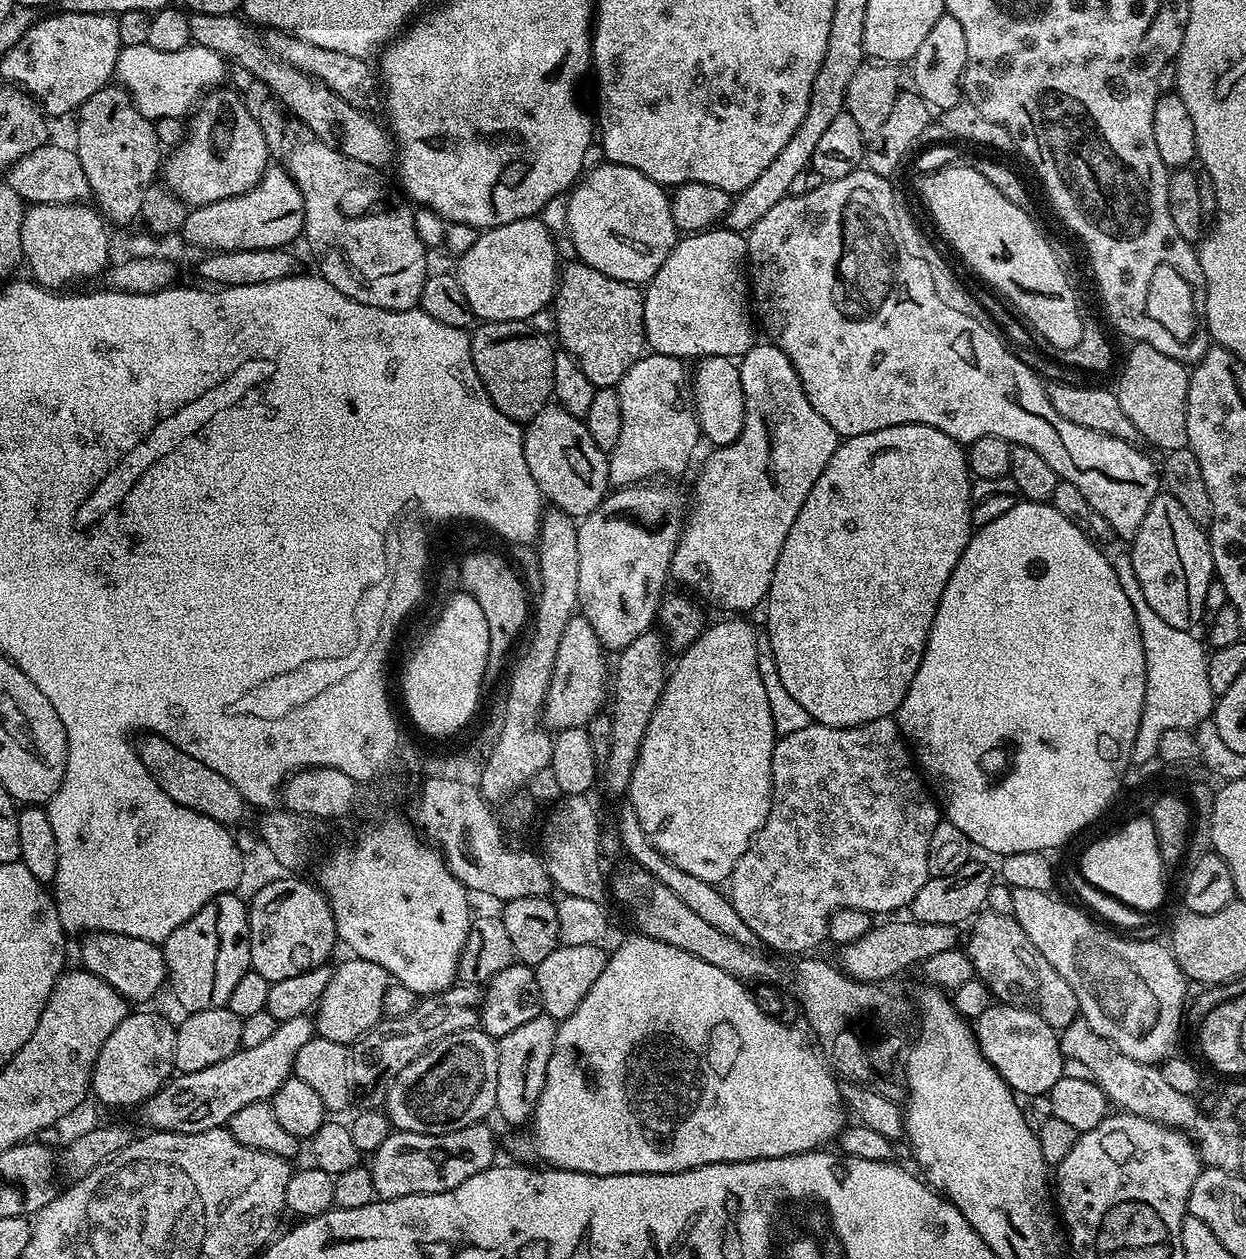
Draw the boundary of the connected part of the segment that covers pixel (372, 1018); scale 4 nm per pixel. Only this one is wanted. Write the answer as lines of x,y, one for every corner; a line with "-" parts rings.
347,958
333,967
330,982
322,990
314,1009
314,1032
330,1042
353,1045
361,1040
370,1029
375,1028
384,1016
384,999
390,977
382,966
359,958

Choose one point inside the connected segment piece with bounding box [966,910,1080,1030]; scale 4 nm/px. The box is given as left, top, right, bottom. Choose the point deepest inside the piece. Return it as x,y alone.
1008,964

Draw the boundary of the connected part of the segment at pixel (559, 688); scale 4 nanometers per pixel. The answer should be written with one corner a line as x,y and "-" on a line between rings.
579,614
570,618
566,634
562,634
558,667
548,684
548,696
544,699
542,720
549,729
587,728
595,716
601,715
610,692
610,664
604,661
606,649
600,645
594,626

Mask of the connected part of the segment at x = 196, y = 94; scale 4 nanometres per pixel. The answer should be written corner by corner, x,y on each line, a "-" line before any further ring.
148,43
123,46
118,54
115,79
132,98
132,103
147,120
184,118
200,104
202,97
221,87
224,80
224,57
206,46
191,43
182,50
154,50

